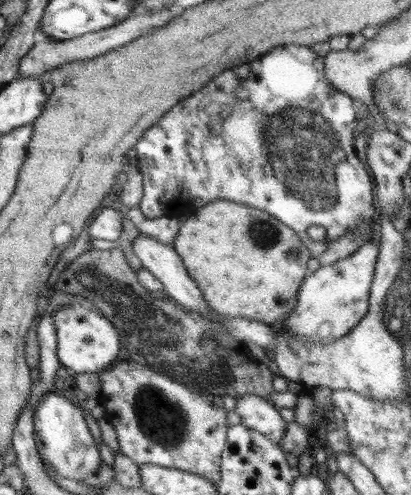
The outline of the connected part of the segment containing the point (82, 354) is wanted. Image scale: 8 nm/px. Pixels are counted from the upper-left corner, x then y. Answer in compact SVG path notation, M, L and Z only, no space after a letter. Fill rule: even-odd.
M70 303L50 315L57 334L57 355L62 366L71 373L101 372L110 366L120 350L119 332L108 319L87 303Z

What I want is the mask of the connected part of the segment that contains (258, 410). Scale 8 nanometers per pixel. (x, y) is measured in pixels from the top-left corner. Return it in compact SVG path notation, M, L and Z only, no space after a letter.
M242 395L237 399L235 412L240 415L241 423L246 426L246 428L261 432L264 436L272 439L280 446L282 435L288 423L282 419L282 416L278 413L278 408L276 408L272 402L268 402L258 395Z

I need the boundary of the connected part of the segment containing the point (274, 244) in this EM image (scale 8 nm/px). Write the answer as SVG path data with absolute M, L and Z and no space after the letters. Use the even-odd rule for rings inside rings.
M216 200L196 211L181 223L173 250L184 263L188 276L198 284L210 309L232 318L246 318L269 324L279 324L290 308L296 308L299 286L308 275L306 262L311 252L292 228L268 212L230 200Z

